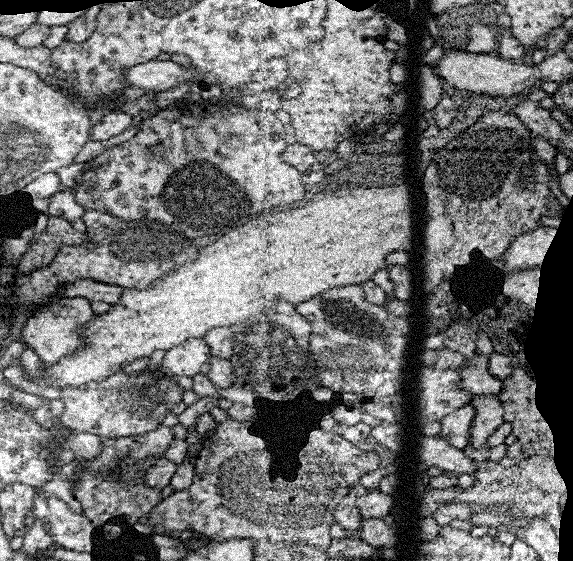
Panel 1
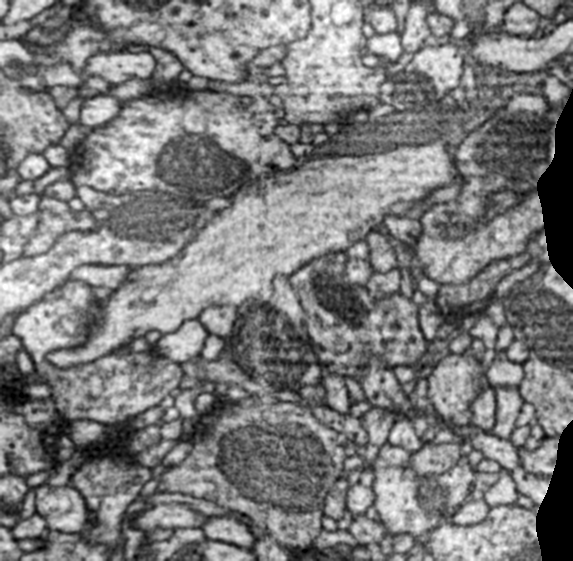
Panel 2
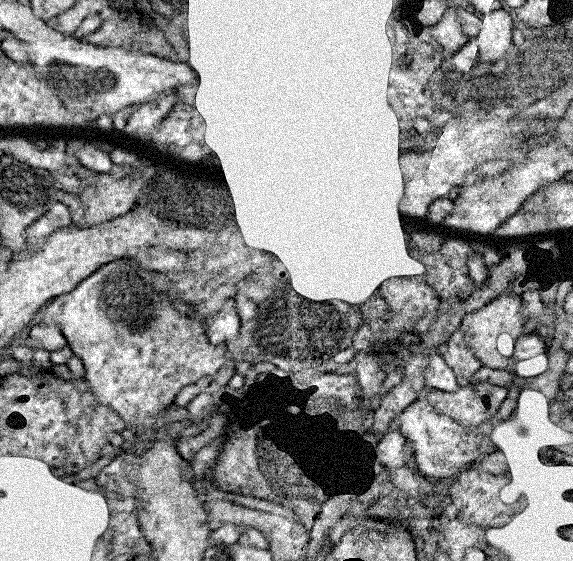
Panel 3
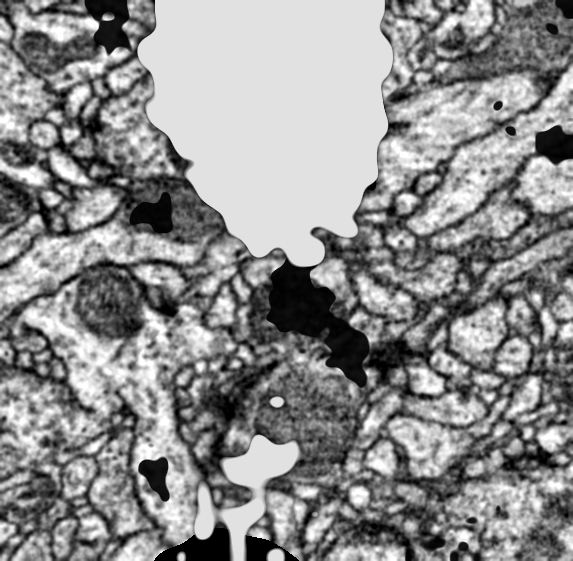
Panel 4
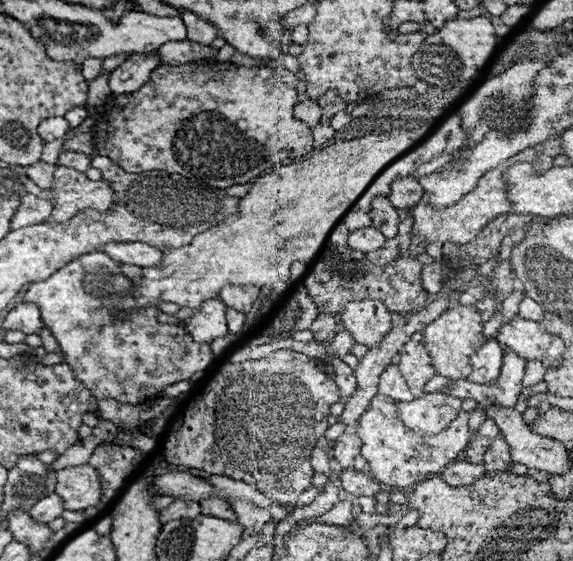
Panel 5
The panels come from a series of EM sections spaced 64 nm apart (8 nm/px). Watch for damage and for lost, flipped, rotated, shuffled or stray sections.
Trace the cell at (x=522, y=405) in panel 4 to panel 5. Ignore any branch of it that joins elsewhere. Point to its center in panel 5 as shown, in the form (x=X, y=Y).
(x=504, y=394)

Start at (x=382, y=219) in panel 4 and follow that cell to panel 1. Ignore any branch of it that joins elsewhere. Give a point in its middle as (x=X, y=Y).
(x=382, y=280)

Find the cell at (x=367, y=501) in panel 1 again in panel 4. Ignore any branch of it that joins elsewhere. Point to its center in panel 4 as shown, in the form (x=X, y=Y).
(x=382, y=458)

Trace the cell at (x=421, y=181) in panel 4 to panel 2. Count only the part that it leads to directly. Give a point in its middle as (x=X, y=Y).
(x=406, y=230)

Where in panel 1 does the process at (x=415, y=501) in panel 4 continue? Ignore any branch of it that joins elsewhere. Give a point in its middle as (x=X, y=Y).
(x=379, y=535)

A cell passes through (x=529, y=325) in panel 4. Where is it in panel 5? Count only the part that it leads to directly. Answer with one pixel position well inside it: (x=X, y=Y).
(x=486, y=307)

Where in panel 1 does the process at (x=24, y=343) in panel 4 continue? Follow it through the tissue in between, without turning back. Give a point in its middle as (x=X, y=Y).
(x=15, y=350)

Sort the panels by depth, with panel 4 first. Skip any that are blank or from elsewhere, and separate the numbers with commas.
4, 3, 5, 2, 1

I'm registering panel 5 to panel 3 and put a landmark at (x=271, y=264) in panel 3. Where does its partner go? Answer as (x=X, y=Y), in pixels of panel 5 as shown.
(x=256, y=270)

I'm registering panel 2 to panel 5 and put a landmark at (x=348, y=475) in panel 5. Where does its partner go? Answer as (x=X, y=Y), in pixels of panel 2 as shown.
(x=361, y=528)

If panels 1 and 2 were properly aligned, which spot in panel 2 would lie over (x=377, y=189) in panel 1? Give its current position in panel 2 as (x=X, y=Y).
(x=358, y=160)

